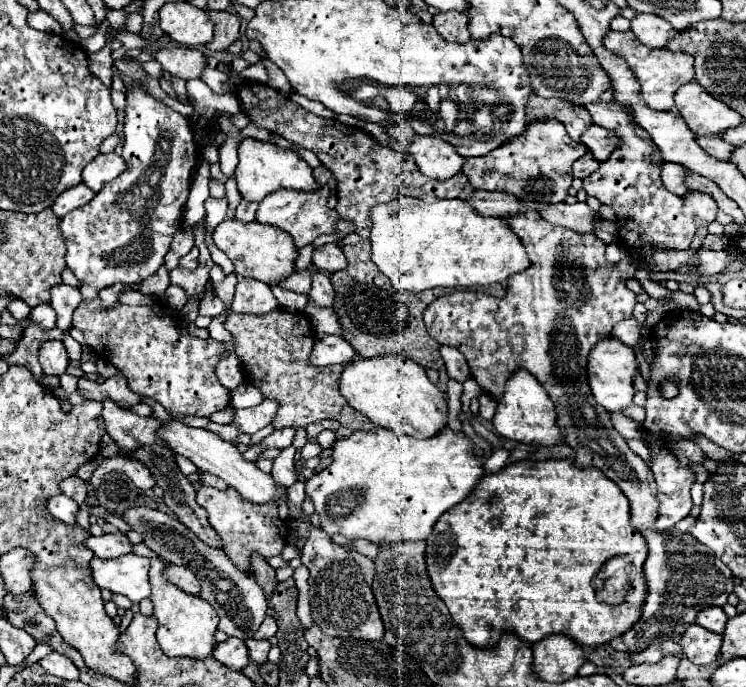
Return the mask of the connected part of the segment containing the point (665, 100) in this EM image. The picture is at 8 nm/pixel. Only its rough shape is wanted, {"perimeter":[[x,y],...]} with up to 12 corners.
{"perimeter":[[609,32],[605,48],[627,60],[653,110],[671,110],[693,82],[693,56],[647,48]]}

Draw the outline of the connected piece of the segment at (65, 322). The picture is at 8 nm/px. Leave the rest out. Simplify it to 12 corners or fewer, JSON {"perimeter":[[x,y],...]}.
{"perimeter":[[51,288],[51,308],[57,328],[67,332],[71,316],[81,302],[79,288]]}

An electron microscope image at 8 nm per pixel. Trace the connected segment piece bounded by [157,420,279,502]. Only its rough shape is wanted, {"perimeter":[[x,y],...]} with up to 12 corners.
{"perimeter":[[163,422],[169,448],[243,498],[277,502],[275,480],[205,428]]}

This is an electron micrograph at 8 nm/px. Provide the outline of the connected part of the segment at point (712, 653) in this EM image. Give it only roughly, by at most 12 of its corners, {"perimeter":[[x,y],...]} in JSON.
{"perimeter":[[697,624],[679,640],[697,666],[713,664],[721,654],[721,634]]}

